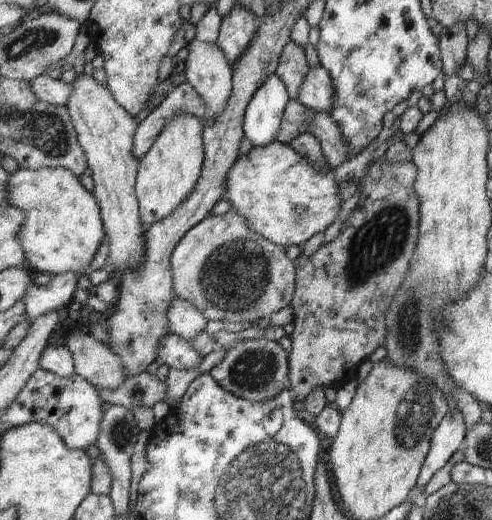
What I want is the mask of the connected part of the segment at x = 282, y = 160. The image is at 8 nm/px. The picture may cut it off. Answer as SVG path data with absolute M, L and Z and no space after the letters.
M279 141L271 142L267 146L254 146L247 155L239 155L229 170L224 200L227 200L233 206L232 208L245 218L251 230L265 236L269 242L283 247L291 246L291 244L303 247L307 240L318 233L325 232L336 220L343 206L339 184L329 164L315 168L315 164L311 164L305 156L295 152L289 144Z

